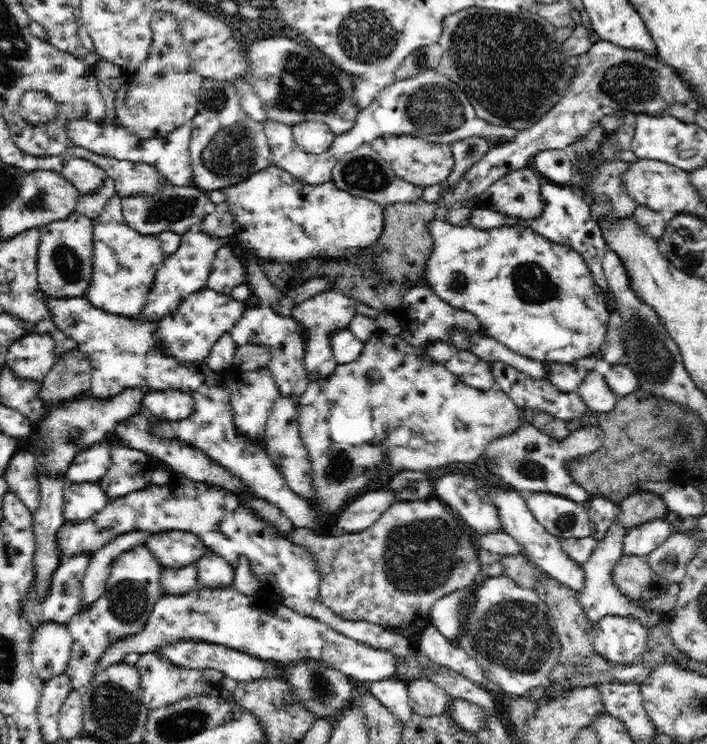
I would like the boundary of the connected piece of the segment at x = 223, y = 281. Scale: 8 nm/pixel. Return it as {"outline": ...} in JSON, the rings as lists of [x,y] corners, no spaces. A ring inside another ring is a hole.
{"outline":[[[233,246],[219,247],[215,252],[212,272],[205,288],[230,295],[234,288],[242,284],[247,284],[247,273],[234,255]]]}

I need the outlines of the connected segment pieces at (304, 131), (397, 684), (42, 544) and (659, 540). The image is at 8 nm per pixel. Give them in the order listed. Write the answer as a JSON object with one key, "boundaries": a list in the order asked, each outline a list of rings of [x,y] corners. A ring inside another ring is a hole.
{"boundaries":[[[[306,121],[292,127],[293,139],[307,153],[322,154],[326,152],[334,140],[334,133],[323,122]]],[[[394,676],[369,683],[368,689],[376,700],[384,704],[384,708],[397,716],[397,720],[405,728],[413,713],[412,707],[409,705],[406,683]]],[[[42,476],[42,478],[37,479],[40,483],[41,500],[38,508],[33,511],[36,547],[34,556],[34,581],[32,587],[35,586],[37,596],[42,599],[44,596],[48,596],[48,592],[50,592],[50,577],[52,576],[52,572],[60,568],[62,559],[65,558],[65,552],[61,550],[60,543],[58,543],[58,532],[60,532],[61,526],[66,522],[65,516],[63,515],[65,505],[63,492],[68,480],[66,480],[66,478],[53,480],[53,478],[49,478],[49,476]]],[[[672,512],[665,520],[652,520],[648,524],[632,528],[622,541],[622,553],[626,556],[640,556],[645,558],[657,550],[663,542],[673,533],[672,522],[680,517]]]]}

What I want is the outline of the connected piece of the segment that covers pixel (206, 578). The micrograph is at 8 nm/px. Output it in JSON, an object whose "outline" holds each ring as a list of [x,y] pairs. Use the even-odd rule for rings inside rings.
{"outline":[[[205,548],[205,554],[196,563],[200,586],[208,588],[230,587],[235,577],[234,567],[226,559]]]}

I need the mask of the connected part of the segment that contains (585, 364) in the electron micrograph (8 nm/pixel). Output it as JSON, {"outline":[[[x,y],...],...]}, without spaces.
{"outline":[[[592,356],[574,360],[570,364],[560,364],[559,362],[546,363],[546,379],[550,381],[558,390],[565,393],[574,393],[583,381],[588,371],[594,371],[598,358]]]}

